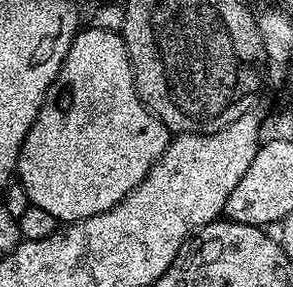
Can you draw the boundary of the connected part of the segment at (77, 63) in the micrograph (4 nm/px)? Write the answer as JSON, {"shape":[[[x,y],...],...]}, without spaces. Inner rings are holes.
{"shape":[[[95,26],[83,27],[74,37],[58,77],[46,94],[46,103],[36,114],[36,122],[32,122],[32,130],[24,138],[16,180],[24,186],[30,203],[52,214],[52,218],[60,222],[92,218],[119,204],[146,177],[171,139],[170,129],[138,96],[130,55],[121,35]]]}

